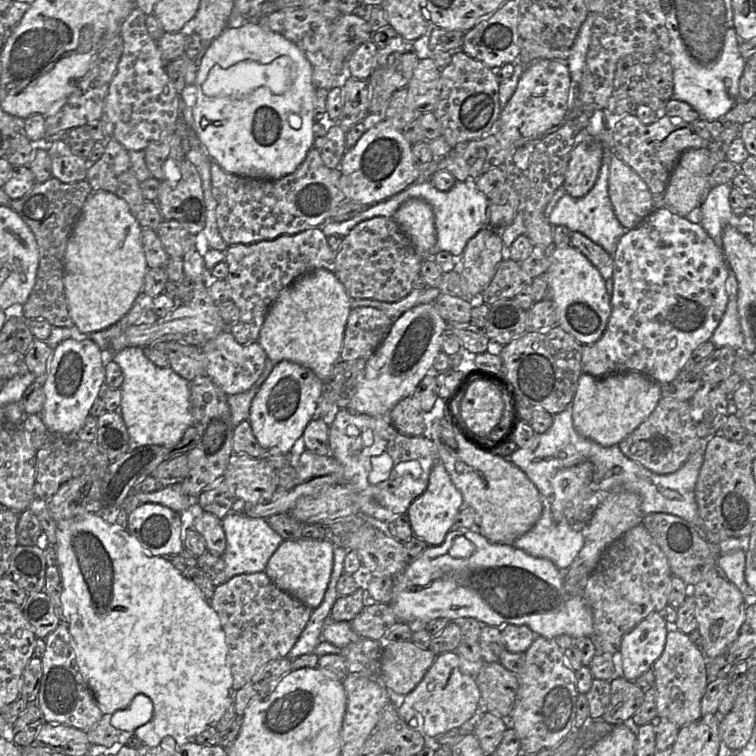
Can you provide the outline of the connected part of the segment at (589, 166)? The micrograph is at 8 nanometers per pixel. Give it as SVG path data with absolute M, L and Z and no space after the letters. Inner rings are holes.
M583 129L577 135L565 173L562 186L566 194L573 198L585 196L598 178L602 159L602 144Z

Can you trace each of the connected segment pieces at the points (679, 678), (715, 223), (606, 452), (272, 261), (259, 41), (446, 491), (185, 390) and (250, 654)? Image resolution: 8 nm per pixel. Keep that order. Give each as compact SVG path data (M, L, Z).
M676 630L668 632L664 650L652 666L655 677L657 718L667 719L678 728L698 720L701 715L701 699L708 678L706 657L685 633Z
M730 183L711 188L700 209L694 215L685 217L699 223L721 249L723 230L727 225L734 224L736 218L729 202L732 187Z
M570 403L565 410L553 416L553 424L545 433L535 433L534 441L529 447L517 448L511 455L504 458L507 458L527 475L544 500L548 500L552 496L551 482L560 469L576 466L582 462L590 462L593 465L593 471L587 491L633 492L641 499L641 510L644 516L653 513L672 514L700 528L695 488L704 462L703 449L694 452L677 471L664 475L655 474L626 457L618 445L603 447L581 436L573 426Z
M321 228L273 240L228 246L225 254L228 266L225 280L231 288L231 300L240 310L240 322L249 330L251 342L257 342L265 316L282 289L315 269L335 271L335 252L330 249Z
M246 21L228 24L224 31L210 43L199 65L195 86L196 102L192 108L194 131L210 159L217 163L225 172L256 180L279 180L295 172L305 160L309 150L313 148L316 88L312 81L312 66L303 52L293 42L276 32L262 28L258 22Z
M437 460L431 469L426 490L412 501L407 511L414 536L424 540L428 546L442 544L463 505L461 492L453 484L443 463Z
M127 347L105 356L118 364L124 374L120 413L129 433L130 450L149 445L175 446L187 428L193 425L190 382L170 366L161 368L151 363L140 347Z
M264 571L236 575L217 586L210 600L210 606L219 616L225 633L228 665L233 678L232 689L234 692L249 684L253 676L270 661L287 658L289 651L306 627L312 612L308 606L277 588Z

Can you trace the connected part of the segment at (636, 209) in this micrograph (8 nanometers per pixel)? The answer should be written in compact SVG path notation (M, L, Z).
M616 154L611 157L608 192L613 211L626 230L638 226L655 210L655 196Z

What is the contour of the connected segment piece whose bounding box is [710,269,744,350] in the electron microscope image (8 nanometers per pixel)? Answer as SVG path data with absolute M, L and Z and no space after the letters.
M730 269L726 280L726 292L728 295L726 310L710 341L716 348L728 346L733 349L742 350L744 338L737 306L738 282L735 274Z

